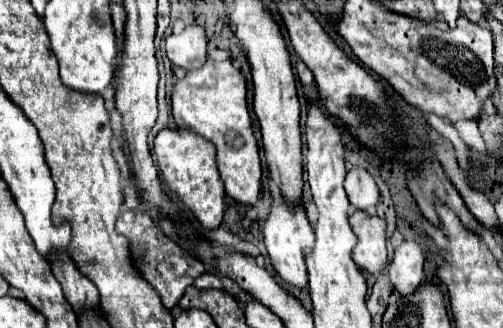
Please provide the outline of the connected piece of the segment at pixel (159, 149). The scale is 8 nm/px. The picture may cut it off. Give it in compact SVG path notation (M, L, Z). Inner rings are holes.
M163 129L155 137L153 151L167 189L177 195L177 199L197 217L205 229L217 229L223 219L225 191L217 171L215 145L187 129Z

